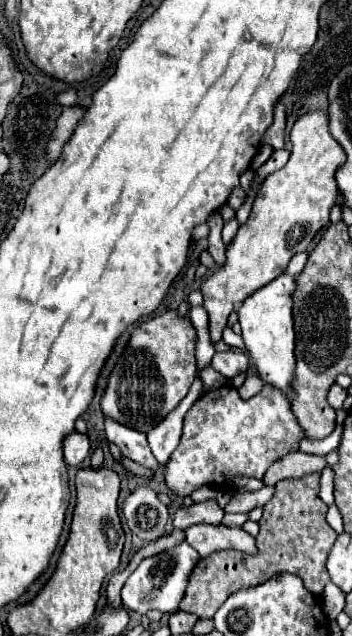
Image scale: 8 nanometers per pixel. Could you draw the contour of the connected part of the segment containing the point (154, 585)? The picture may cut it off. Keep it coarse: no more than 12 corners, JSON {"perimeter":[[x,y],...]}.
{"perimeter":[[198,552],[144,558],[122,588],[138,614],[176,612]]}

